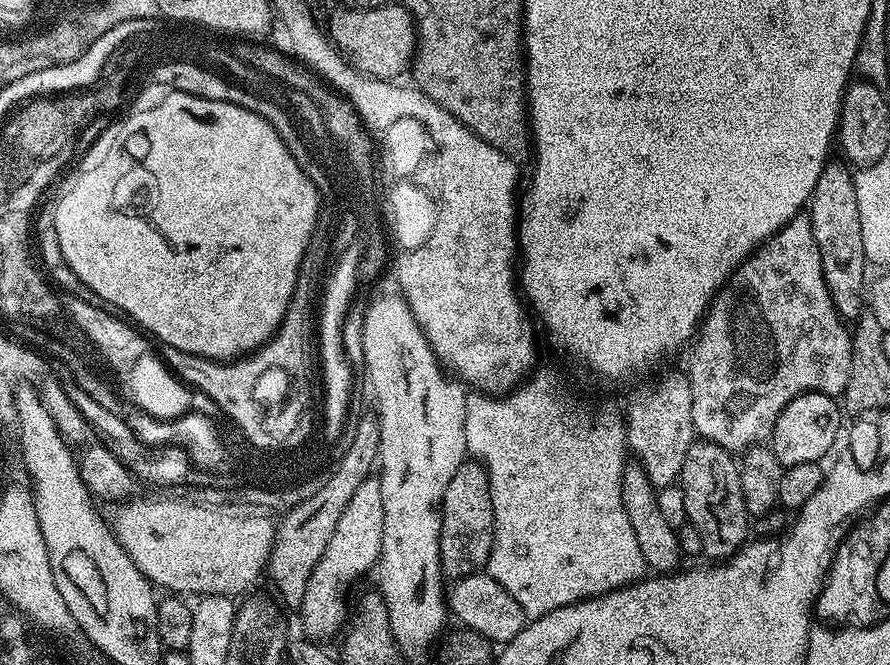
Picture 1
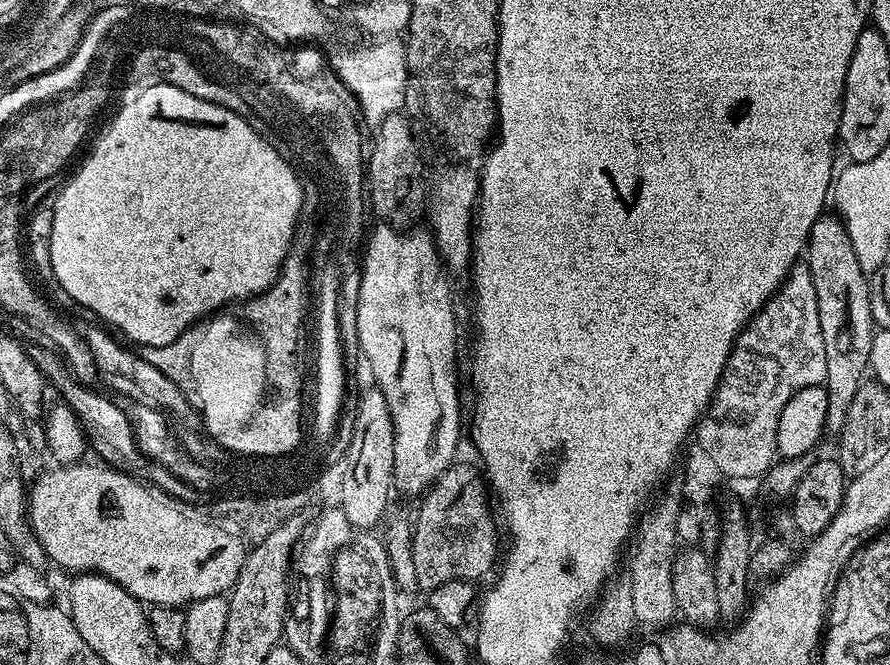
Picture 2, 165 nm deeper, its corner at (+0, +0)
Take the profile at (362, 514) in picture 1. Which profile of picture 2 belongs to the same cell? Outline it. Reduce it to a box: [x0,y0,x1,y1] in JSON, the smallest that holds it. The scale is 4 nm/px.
[344,386,394,530]

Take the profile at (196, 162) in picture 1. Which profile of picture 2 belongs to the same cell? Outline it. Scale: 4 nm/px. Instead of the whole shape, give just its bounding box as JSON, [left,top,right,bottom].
[52,90,303,346]

